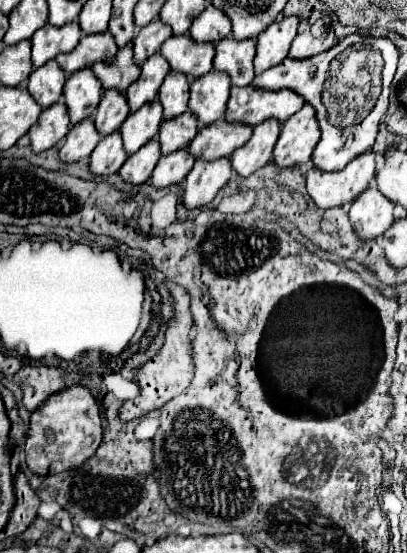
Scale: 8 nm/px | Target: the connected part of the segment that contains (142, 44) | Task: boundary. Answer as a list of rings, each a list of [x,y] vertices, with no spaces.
[[[154,20],[152,24],[148,24],[148,28],[142,28],[134,38],[134,62],[142,64],[144,60],[148,60],[170,36],[172,30],[168,30],[166,24],[160,24],[160,20]]]

